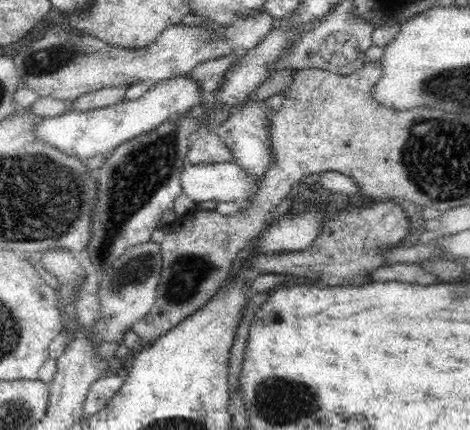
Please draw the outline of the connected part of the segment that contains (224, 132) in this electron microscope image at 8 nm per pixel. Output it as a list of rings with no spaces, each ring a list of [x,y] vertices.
[[[252,100],[248,104],[244,104],[242,108],[238,108],[226,120],[224,120],[215,132],[220,136],[220,139],[232,151],[234,162],[242,167],[250,176],[263,179],[266,170],[272,164],[273,150],[269,140],[269,132],[266,124],[274,112],[273,108],[269,107],[267,100]]]

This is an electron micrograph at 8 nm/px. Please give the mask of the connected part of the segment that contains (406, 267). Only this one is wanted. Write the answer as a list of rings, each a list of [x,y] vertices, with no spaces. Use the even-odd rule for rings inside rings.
[[[420,263],[394,264],[378,268],[370,274],[368,282],[406,282],[428,286],[436,283],[436,279],[425,270]]]

